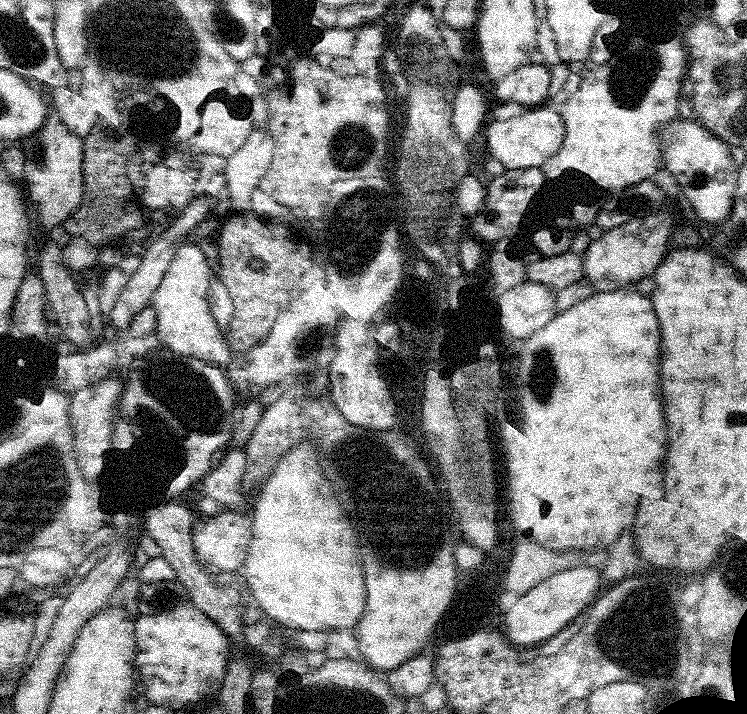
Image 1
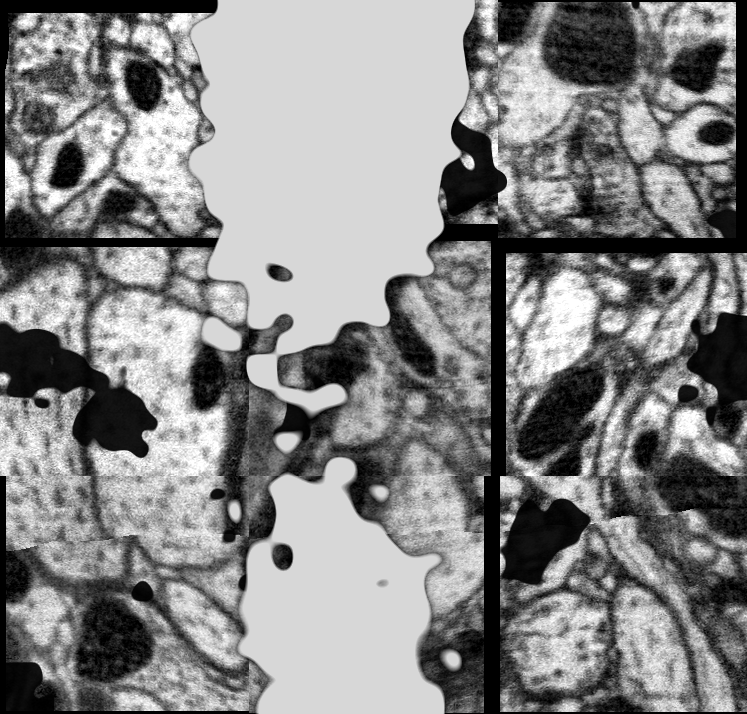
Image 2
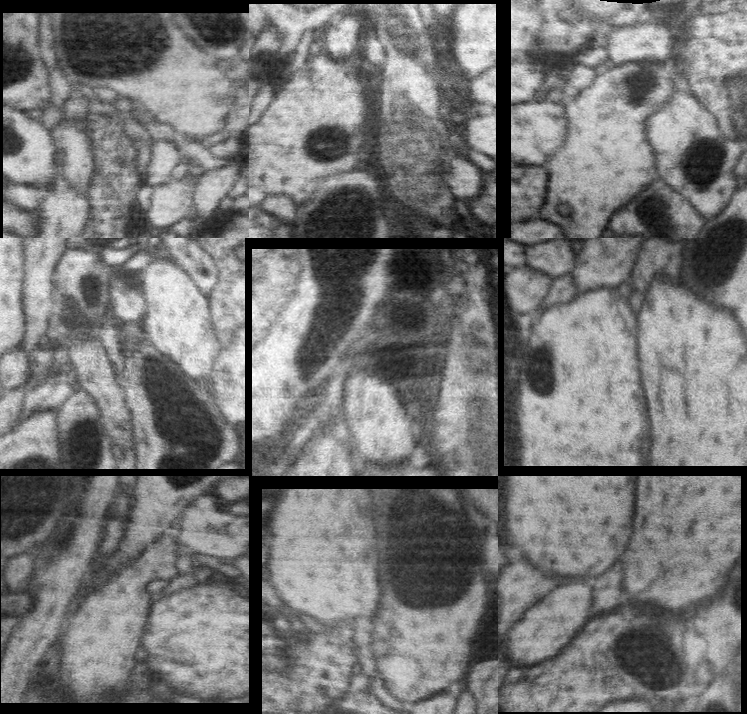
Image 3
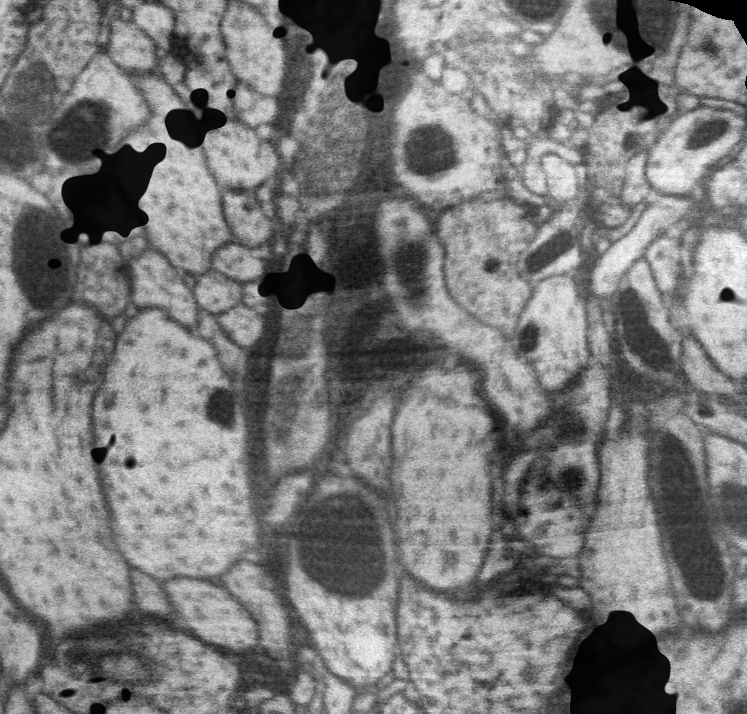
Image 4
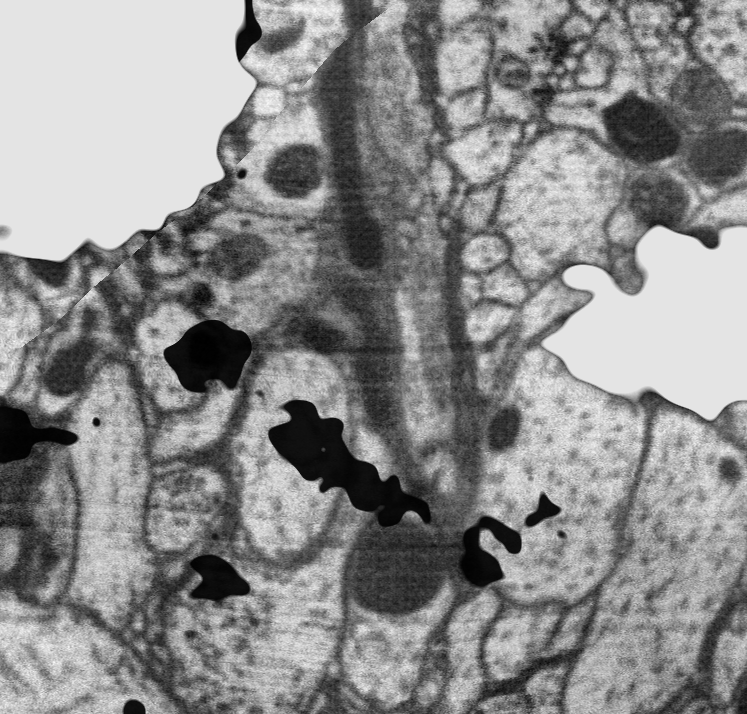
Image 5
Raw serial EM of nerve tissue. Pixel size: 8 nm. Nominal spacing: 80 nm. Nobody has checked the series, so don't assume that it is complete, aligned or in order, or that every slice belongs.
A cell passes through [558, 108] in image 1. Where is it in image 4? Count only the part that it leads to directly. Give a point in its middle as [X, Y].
[164, 173]

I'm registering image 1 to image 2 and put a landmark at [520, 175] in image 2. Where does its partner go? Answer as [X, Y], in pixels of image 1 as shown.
[217, 174]

